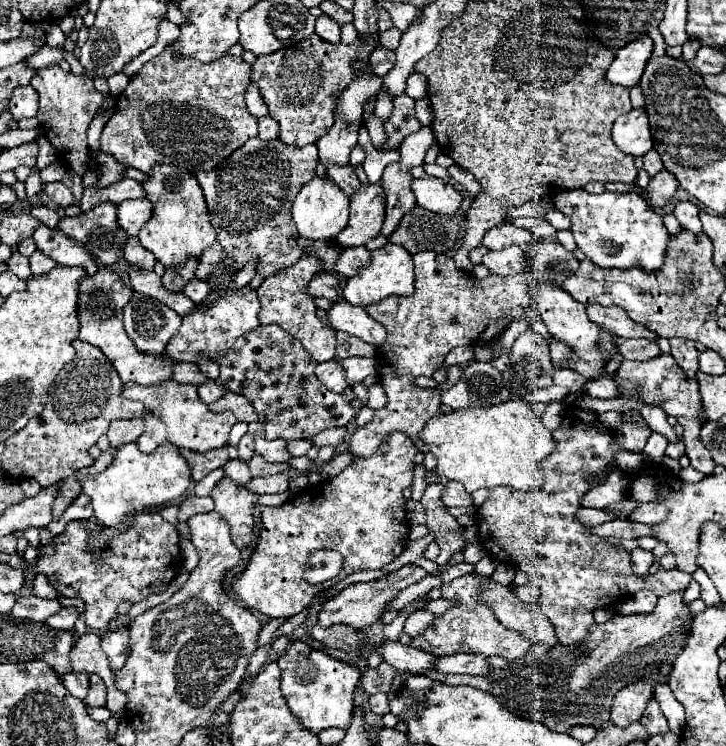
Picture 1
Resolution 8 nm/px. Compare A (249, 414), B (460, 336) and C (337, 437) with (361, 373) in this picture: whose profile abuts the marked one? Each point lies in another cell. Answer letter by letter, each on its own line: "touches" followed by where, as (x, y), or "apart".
A: apart
B: touches (377, 366)
C: apart

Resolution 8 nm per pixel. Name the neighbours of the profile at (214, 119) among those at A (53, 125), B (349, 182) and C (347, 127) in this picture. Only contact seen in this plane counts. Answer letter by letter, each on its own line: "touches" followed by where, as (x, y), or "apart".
A: touches (115, 157)
B: apart
C: apart

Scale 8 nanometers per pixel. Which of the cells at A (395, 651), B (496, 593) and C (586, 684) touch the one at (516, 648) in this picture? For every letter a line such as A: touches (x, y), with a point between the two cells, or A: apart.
A: touches (424, 650)
B: touches (497, 617)
C: touches (518, 658)

